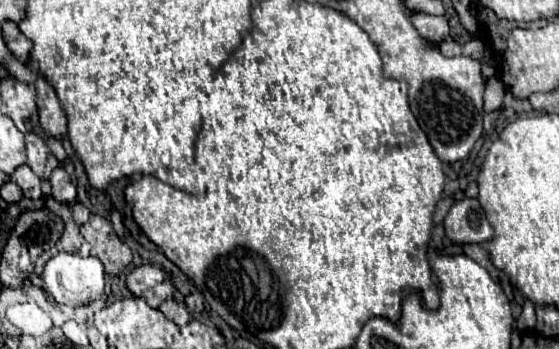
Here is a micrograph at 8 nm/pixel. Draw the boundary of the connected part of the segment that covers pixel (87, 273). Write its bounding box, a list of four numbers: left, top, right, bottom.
[41,253,105,307]

